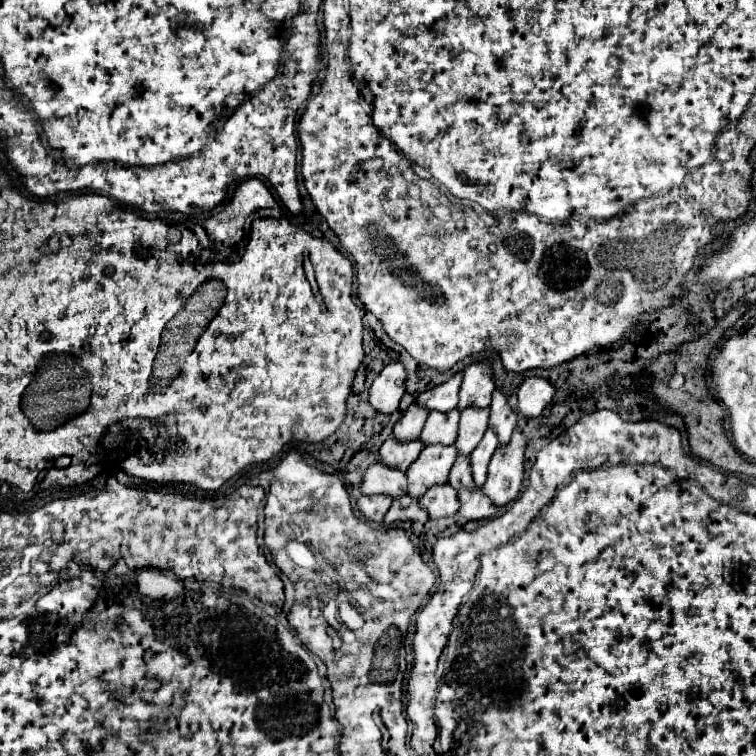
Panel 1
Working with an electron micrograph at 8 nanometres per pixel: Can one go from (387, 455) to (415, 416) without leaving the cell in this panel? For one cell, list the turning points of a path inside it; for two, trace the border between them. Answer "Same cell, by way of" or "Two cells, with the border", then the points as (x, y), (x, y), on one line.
Two cells, with the border (392, 435), (393, 438), (395, 438), (395, 440), (402, 442), (419, 439)

